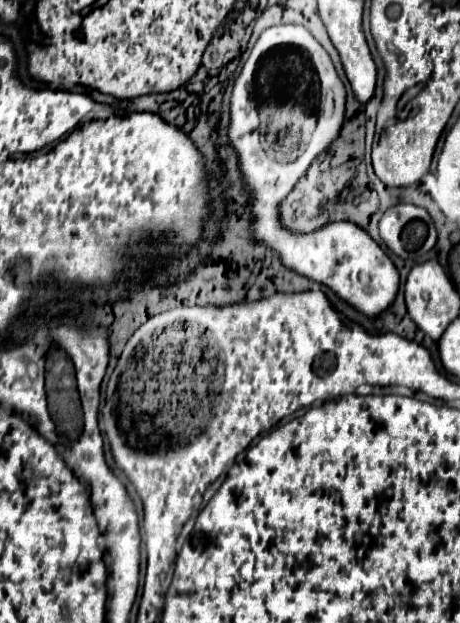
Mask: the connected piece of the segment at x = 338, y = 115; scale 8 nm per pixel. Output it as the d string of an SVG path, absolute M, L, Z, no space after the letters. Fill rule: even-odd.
M272 25L262 31L238 79L234 81L230 95L228 139L238 153L240 173L246 185L246 193L250 195L252 239L260 245L270 247L286 269L312 281L324 283L342 301L352 305L362 315L374 319L394 303L400 279L398 269L390 257L364 229L354 223L340 221L324 225L314 233L298 235L278 225L280 201L294 189L296 181L306 173L314 157L326 151L338 137L344 121L344 101L346 89L336 75L328 53L312 37L312 33L302 25ZM320 89L332 91L330 113L326 113L322 103L318 109L318 99L322 99ZM282 109L306 109L306 113L314 115L318 111L314 133L310 135L306 149L298 155L292 149L288 151L288 139L284 139L286 133L282 133L284 123L276 121L274 117L276 113L282 113ZM288 155L294 159L288 159Z

